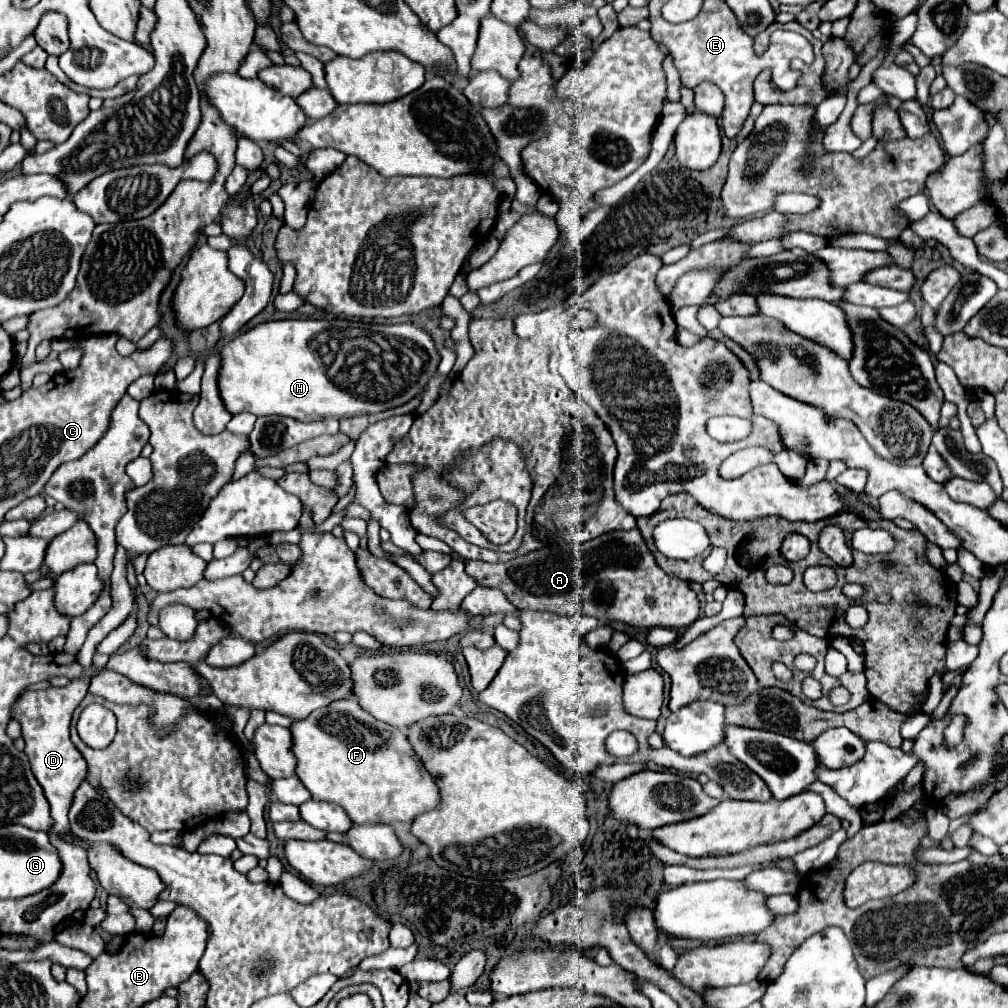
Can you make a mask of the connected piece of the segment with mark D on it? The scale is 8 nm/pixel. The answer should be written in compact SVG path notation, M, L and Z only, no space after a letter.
M81 675L77 679L71 679L65 687L49 687L43 691L25 691L11 707L11 717L21 723L21 735L25 741L25 755L29 757L31 771L39 785L45 791L45 797L51 805L51 817L55 819L53 831L65 831L69 829L67 811L69 803L73 799L73 791L81 785L85 779L85 759L77 751L77 747L69 739L69 721L73 711L79 707L83 697L89 689L89 675Z

